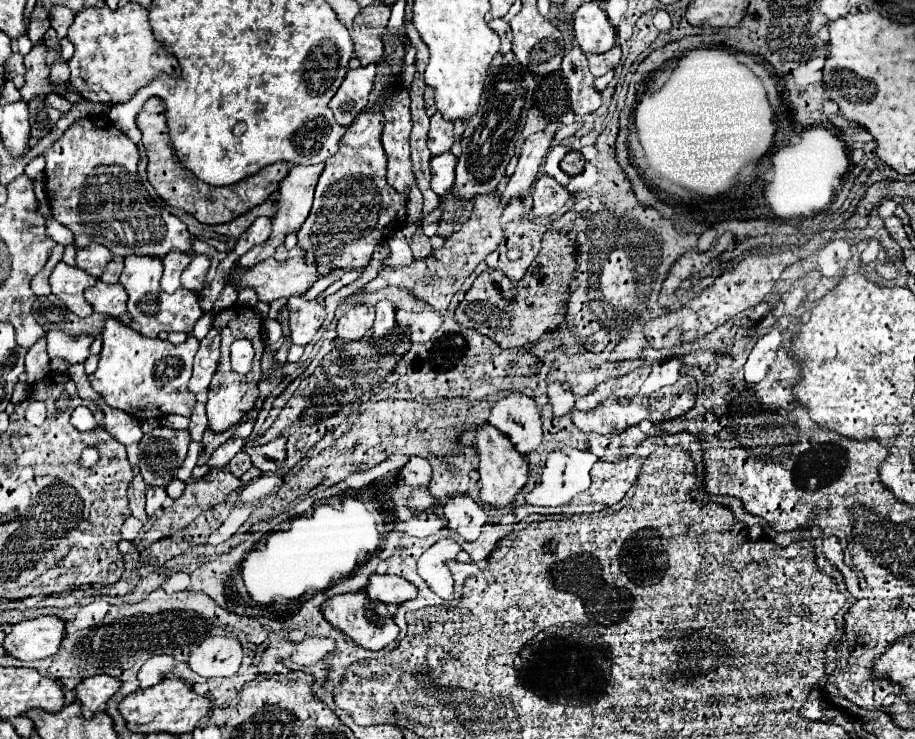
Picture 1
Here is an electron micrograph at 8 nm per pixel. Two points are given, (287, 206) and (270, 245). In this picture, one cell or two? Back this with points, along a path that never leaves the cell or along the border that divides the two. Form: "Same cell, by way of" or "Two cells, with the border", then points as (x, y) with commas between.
Same cell, by way of (281, 225)

